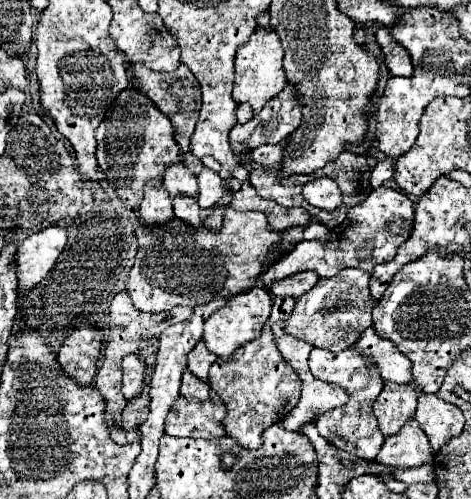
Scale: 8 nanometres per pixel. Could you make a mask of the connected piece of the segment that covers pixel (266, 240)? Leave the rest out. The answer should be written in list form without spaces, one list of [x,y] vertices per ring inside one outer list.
[[[230,206],[224,212],[224,226],[220,232],[210,232],[204,226],[184,226],[182,220],[174,218],[172,222],[154,230],[138,224],[136,236],[140,248],[136,254],[136,262],[128,274],[128,294],[134,306],[142,312],[166,312],[174,306],[200,306],[218,298],[228,298],[244,290],[250,290],[260,278],[264,262],[272,262],[272,258],[268,258],[268,250],[276,246],[276,242],[280,242],[280,232],[270,228],[262,212],[238,212]]]

